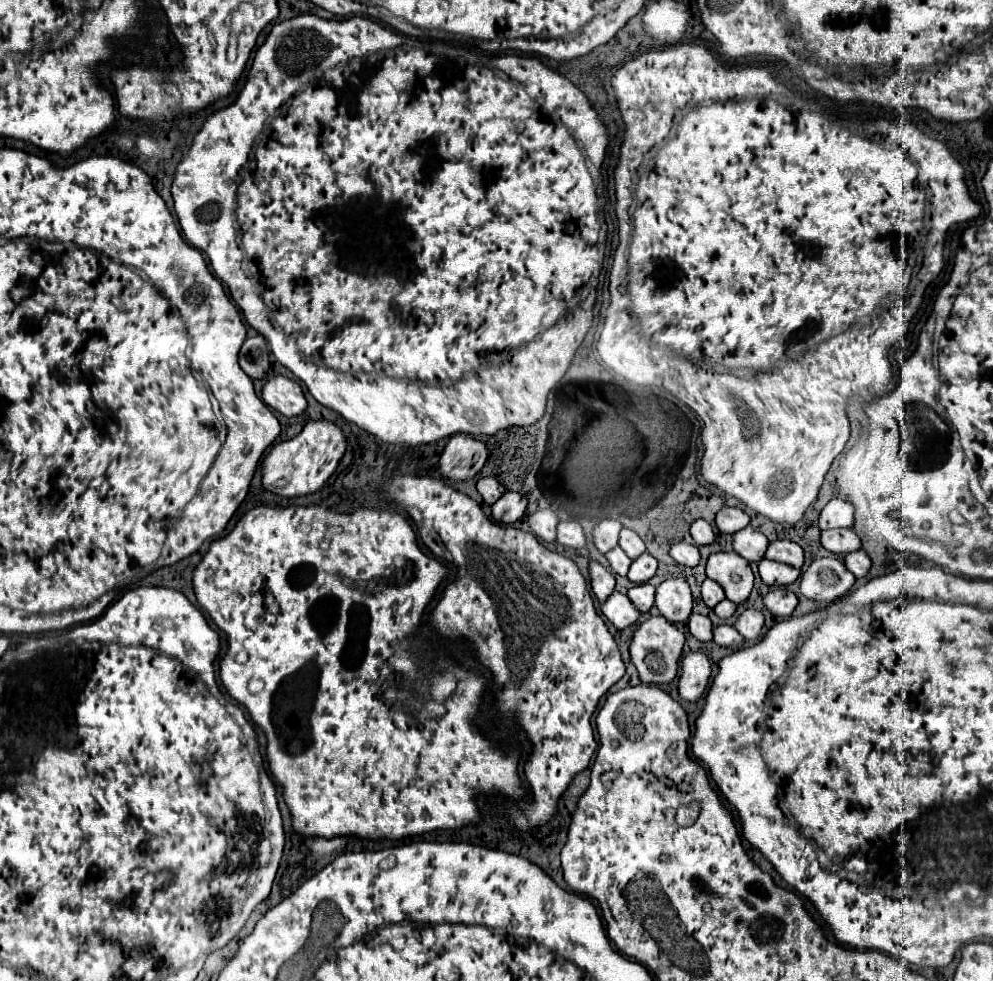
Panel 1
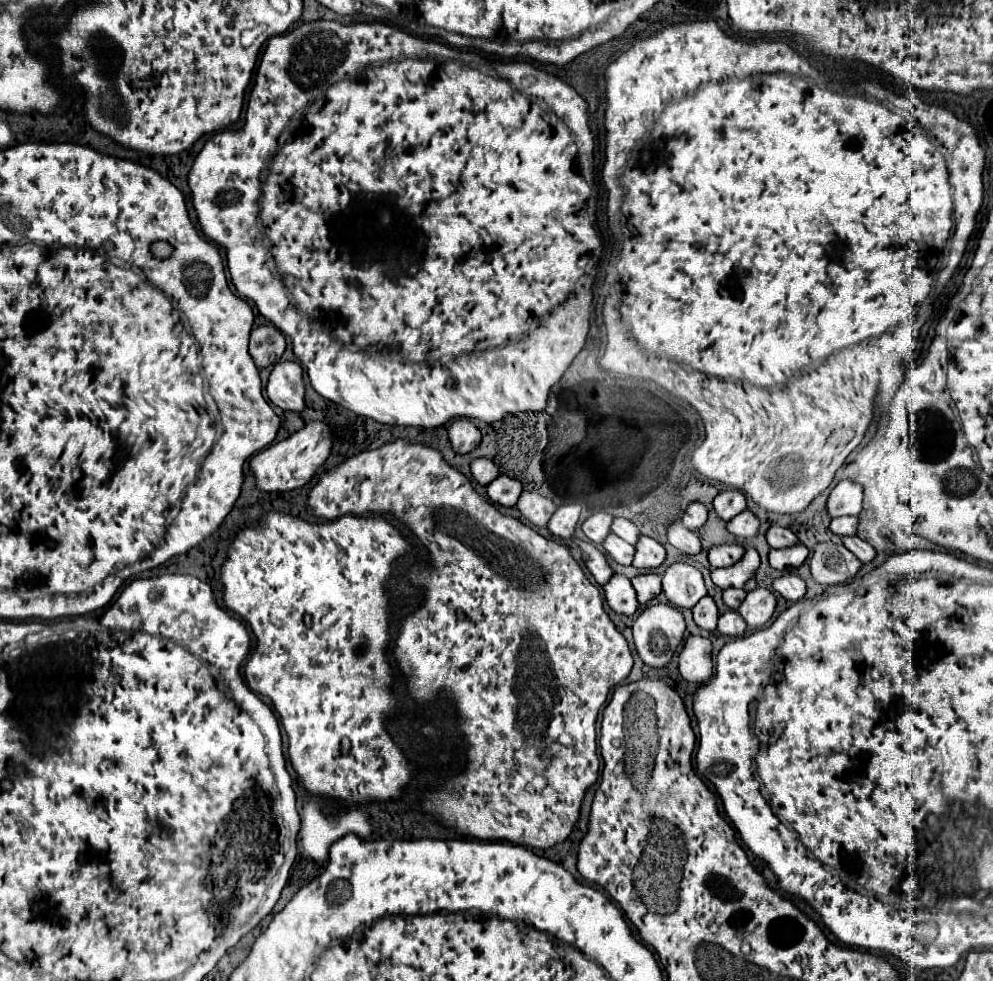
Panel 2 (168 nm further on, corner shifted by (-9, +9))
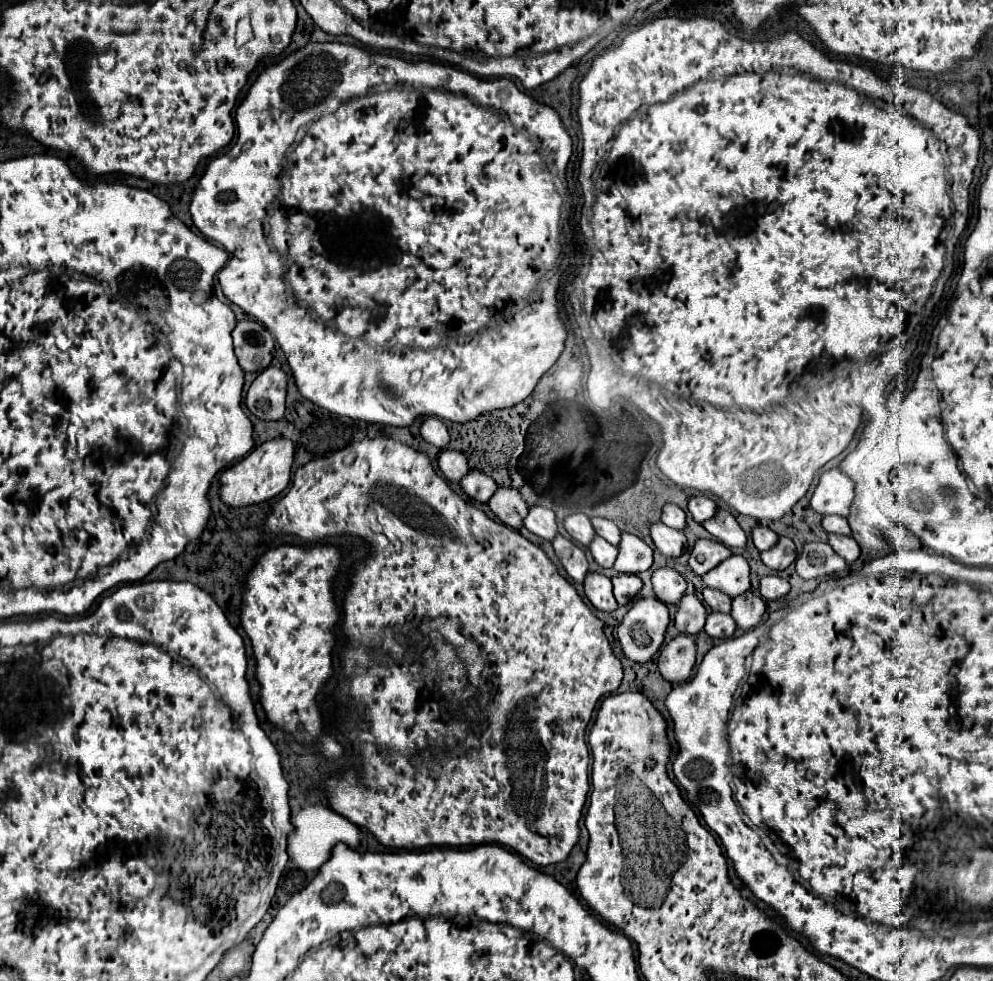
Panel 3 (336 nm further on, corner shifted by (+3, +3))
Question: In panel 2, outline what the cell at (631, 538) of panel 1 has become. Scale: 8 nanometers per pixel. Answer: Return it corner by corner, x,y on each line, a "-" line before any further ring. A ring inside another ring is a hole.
614,517
614,521
612,521
612,533
616,533
618,537
622,537
624,541
628,541
630,545
634,545
638,541
638,537
640,537
638,527
632,521
624,519
624,517

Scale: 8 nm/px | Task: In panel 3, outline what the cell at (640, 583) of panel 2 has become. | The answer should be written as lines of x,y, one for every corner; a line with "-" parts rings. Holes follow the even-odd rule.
618,575
612,579
612,583
614,583
614,597
618,605
630,603
642,589
642,581
636,575

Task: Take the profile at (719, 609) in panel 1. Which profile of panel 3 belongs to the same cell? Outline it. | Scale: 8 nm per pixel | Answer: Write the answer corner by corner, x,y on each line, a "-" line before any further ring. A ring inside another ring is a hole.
704,589
704,601
712,607
712,611
720,611
720,613
730,613
730,603
732,599
722,593
722,591
714,591
714,589

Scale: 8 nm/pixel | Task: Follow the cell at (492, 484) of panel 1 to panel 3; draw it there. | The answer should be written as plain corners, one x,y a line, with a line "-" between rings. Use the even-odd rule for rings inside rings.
444,451
438,459
438,465
440,465
440,471
446,475
446,479
456,483
460,483
462,477
466,477
466,473
470,471
466,457
460,451

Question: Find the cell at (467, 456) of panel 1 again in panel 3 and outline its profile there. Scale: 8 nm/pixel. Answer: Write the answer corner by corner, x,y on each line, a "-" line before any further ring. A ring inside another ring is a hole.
428,417
428,419
422,423
420,433
422,433
422,437
424,437
428,443
432,443
432,445
436,445
436,447
440,447
440,449
444,449
444,447
450,443
448,427
446,427
440,419
436,419
436,417

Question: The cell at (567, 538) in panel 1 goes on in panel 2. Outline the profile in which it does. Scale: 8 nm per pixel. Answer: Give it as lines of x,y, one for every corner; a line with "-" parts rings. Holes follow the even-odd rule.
570,503
570,505
560,505
550,521
548,521
548,529
552,535
562,537
562,539
570,539
574,535
574,527
580,519
580,505
578,503

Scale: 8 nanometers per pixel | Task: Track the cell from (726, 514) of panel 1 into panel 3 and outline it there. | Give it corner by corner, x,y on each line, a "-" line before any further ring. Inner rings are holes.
694,495
688,501
688,511
692,513
694,521
704,523
710,517
714,517
714,513
718,511
718,507
716,507
716,503
710,497
706,497
706,495

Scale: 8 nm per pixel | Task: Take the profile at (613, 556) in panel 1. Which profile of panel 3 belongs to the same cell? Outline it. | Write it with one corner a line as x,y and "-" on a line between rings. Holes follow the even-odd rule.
594,537
594,541
588,545
588,549
600,567
612,567
614,557
618,557
618,549
614,545
610,545
608,541
604,541
602,537

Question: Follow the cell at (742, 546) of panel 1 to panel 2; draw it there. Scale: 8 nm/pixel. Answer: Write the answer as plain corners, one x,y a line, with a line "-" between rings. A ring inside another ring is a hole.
742,511
740,515
732,517
728,523
726,523
726,529
734,535
734,537
754,537
758,533
758,519
752,511

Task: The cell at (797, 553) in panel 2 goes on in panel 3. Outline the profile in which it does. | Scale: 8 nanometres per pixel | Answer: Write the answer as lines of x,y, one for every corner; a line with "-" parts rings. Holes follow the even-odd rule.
780,537
778,543
772,549
760,553
760,557
762,557
762,563
772,571
784,571
790,563
794,563
796,547
788,537

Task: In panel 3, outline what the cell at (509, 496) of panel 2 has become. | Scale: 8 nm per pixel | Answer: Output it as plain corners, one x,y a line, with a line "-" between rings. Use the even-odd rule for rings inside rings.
470,471
464,479
462,479
462,489
468,493
468,497
470,499
476,499
476,501
480,501
480,503
488,503
490,501
490,497
496,493
496,489
498,489
498,485
490,479
490,477
486,477
484,473
480,473
480,471

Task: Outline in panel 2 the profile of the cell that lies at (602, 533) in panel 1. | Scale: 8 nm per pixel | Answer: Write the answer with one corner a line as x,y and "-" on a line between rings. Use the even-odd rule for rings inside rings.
598,511
594,515
590,515
584,523
582,523
582,531
586,533
586,537
594,543
602,543
606,539
606,535
610,533
610,523
612,523
612,515

